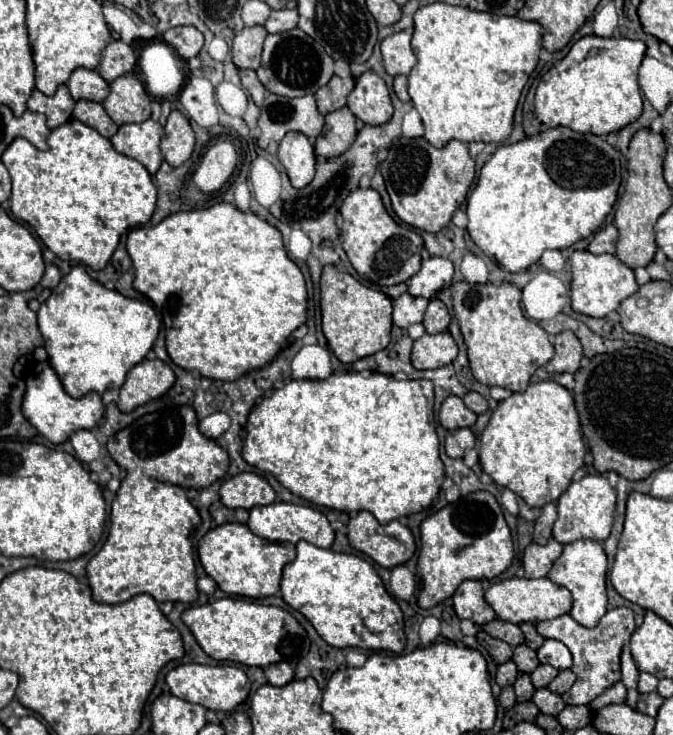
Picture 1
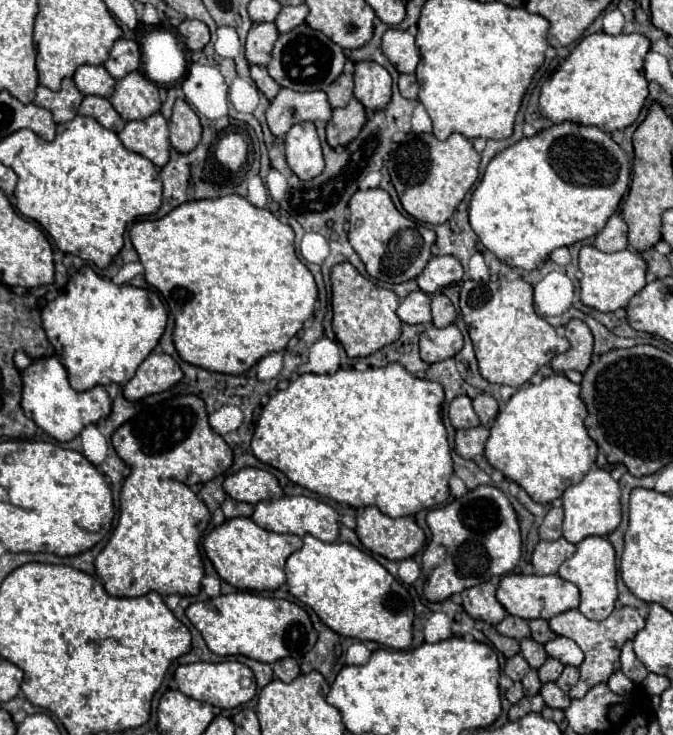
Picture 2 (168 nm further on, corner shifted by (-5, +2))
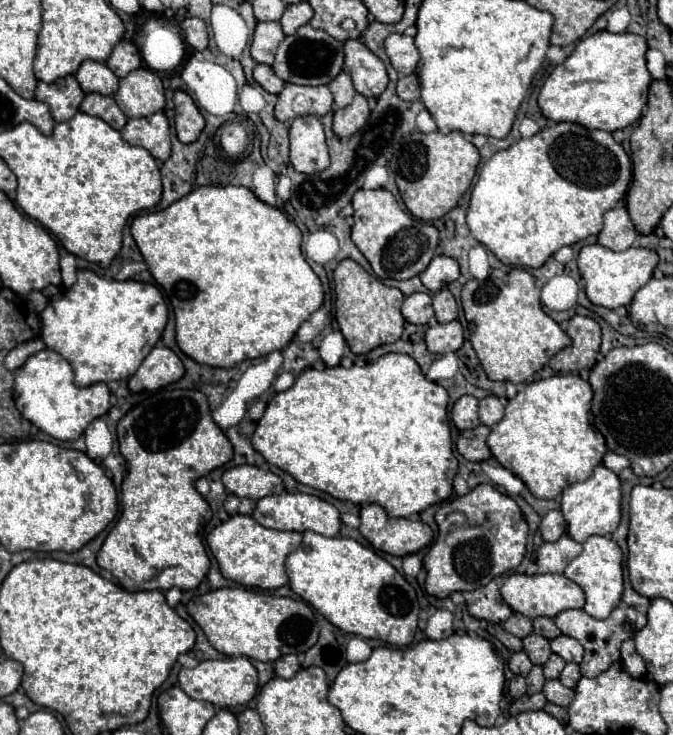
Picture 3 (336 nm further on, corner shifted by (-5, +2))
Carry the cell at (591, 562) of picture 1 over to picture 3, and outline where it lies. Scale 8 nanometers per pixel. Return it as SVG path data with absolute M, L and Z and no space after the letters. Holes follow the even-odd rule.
M592 535L584 543L584 551L574 561L568 563L564 575L584 589L586 593L584 611L594 619L606 619L612 613L612 609L618 607L624 593L624 571L622 571L622 551L612 537Z

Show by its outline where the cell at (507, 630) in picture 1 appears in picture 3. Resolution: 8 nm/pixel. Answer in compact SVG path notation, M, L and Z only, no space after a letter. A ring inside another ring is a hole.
M514 613L506 623L504 623L504 629L508 631L508 633L512 633L512 635L516 635L516 637L526 637L526 635L530 635L532 633L532 621L528 619L528 617L524 617L524 615L518 615L518 613Z

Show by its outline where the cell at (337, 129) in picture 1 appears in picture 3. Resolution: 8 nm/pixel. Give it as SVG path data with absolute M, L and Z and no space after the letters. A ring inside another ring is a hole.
M356 95L348 107L338 109L334 113L334 133L338 137L354 135L358 129L364 127L364 123L368 121L368 115L370 115L370 109L368 109L366 97Z

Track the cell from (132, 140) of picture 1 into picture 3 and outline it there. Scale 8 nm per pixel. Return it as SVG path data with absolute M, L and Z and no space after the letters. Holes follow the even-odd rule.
M162 111L142 119L128 119L122 137L130 145L148 149L160 161L170 157L170 123Z

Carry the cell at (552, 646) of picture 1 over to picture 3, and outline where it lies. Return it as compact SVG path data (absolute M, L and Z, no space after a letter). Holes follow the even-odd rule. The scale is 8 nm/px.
M560 635L560 637L552 639L550 645L552 645L552 651L554 651L556 655L560 655L564 661L572 661L572 663L580 663L580 661L582 661L584 647L582 647L574 637Z

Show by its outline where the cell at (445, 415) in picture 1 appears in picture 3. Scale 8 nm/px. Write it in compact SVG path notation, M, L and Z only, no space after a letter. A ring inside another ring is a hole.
M472 395L460 397L452 407L452 421L460 431L478 427L480 425L480 421L478 421L478 399Z

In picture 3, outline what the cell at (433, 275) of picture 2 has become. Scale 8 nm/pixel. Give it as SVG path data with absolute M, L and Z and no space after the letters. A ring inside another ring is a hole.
M436 255L432 259L432 263L420 273L422 283L430 289L430 291L440 291L446 285L450 285L452 281L456 281L460 275L458 271L458 263L452 257L446 255Z

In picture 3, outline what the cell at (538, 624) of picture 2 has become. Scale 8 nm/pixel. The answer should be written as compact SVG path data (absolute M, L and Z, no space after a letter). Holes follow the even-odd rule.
M536 617L536 619L534 619L534 633L544 635L546 639L554 639L554 637L558 637L562 631L556 627L554 619L550 619L550 617Z

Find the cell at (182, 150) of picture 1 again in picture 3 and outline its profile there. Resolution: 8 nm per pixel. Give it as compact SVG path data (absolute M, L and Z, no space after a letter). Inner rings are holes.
M176 91L173 96L176 105L176 133L182 143L192 143L204 129L204 117L198 111L194 99L186 91Z

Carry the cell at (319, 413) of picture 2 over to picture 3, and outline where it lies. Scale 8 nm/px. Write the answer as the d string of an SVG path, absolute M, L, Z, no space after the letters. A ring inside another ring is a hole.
M386 353L374 363L366 363L364 367L352 365L352 367L324 367L324 369L308 369L296 377L296 383L282 393L276 393L276 397L268 403L264 417L258 421L256 431L252 435L254 449L270 463L280 467L282 471L290 473L296 481L310 485L314 489L320 489L324 493L330 493L336 499L352 501L352 503L376 503L388 511L392 517L410 517L414 513L424 511L426 507L435 503L448 500L452 491L452 479L458 471L458 461L452 453L452 439L450 425L448 425L448 393L438 383L432 383L424 377L418 363L410 355L402 353Z

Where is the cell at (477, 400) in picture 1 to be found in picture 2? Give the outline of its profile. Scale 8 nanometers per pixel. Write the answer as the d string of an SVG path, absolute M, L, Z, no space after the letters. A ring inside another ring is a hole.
M488 393L476 395L476 397L472 399L472 405L474 405L474 411L476 411L476 415L480 417L482 423L492 421L492 419L496 417L496 413L498 413L498 403L496 403L496 399L494 399L492 395L488 395Z

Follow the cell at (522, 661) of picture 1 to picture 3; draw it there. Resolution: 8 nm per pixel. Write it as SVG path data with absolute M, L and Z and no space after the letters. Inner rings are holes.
M528 635L522 639L524 641L524 651L528 653L528 657L532 659L534 665L544 665L548 661L548 657L552 655L552 649L550 649L550 641L542 635Z

